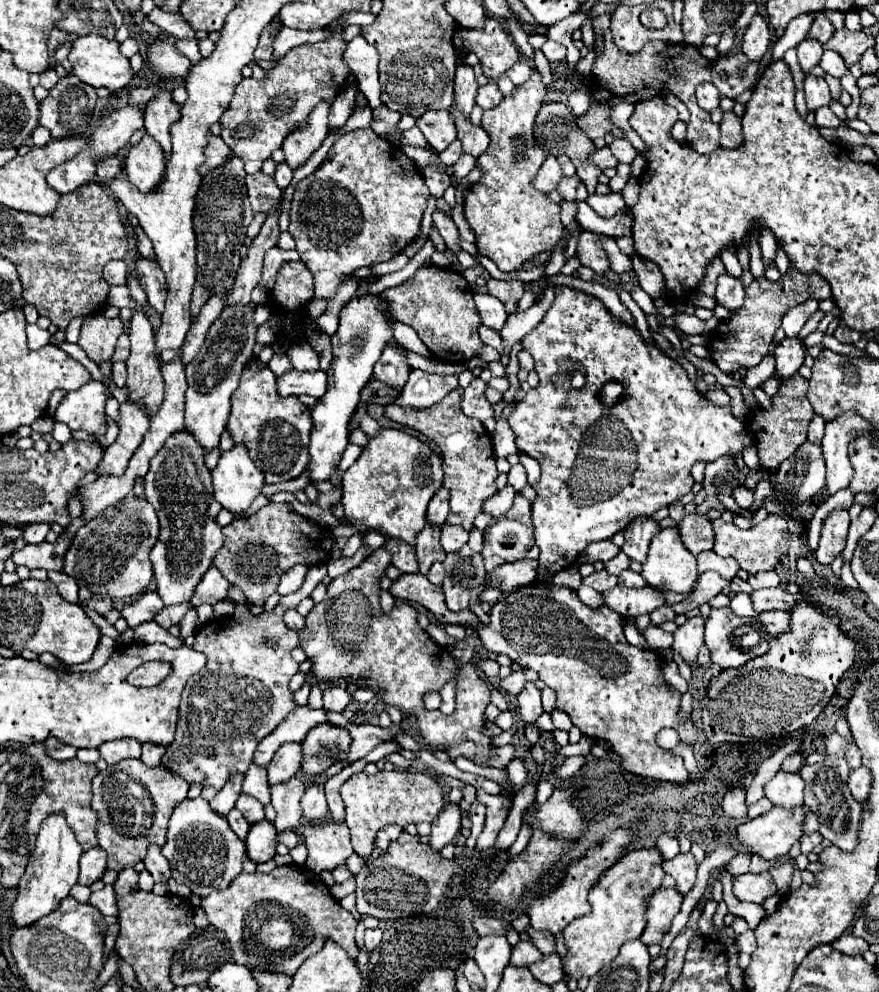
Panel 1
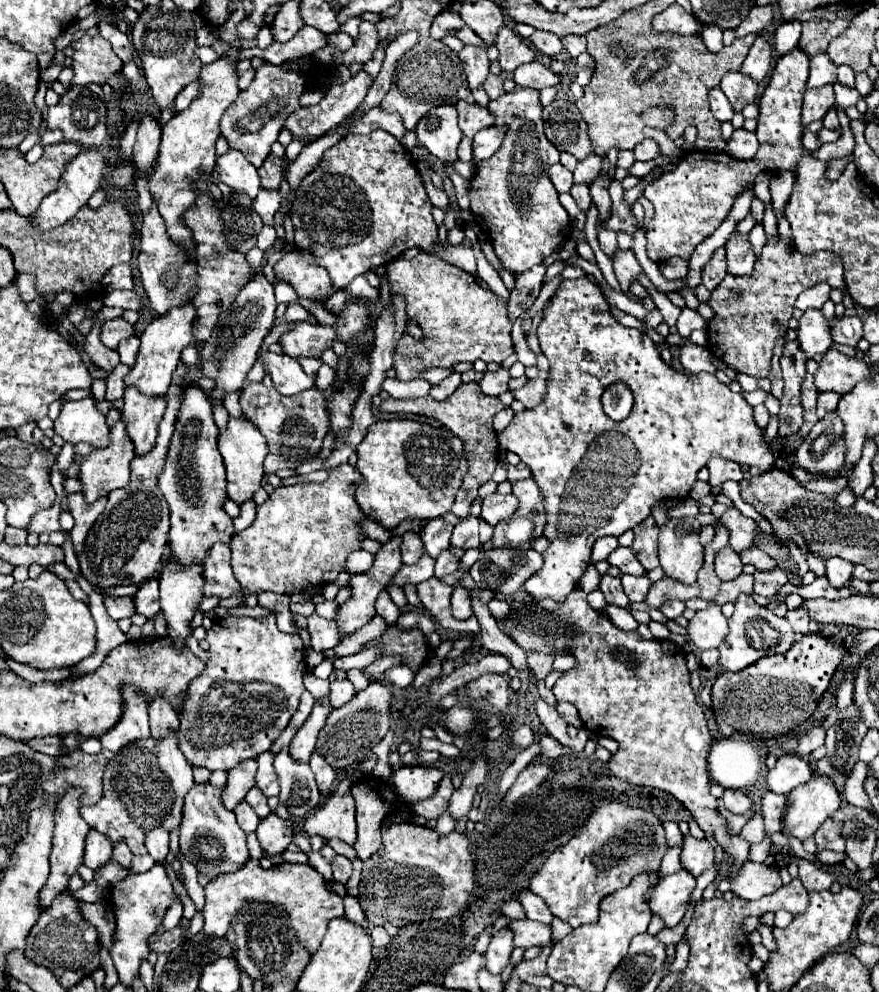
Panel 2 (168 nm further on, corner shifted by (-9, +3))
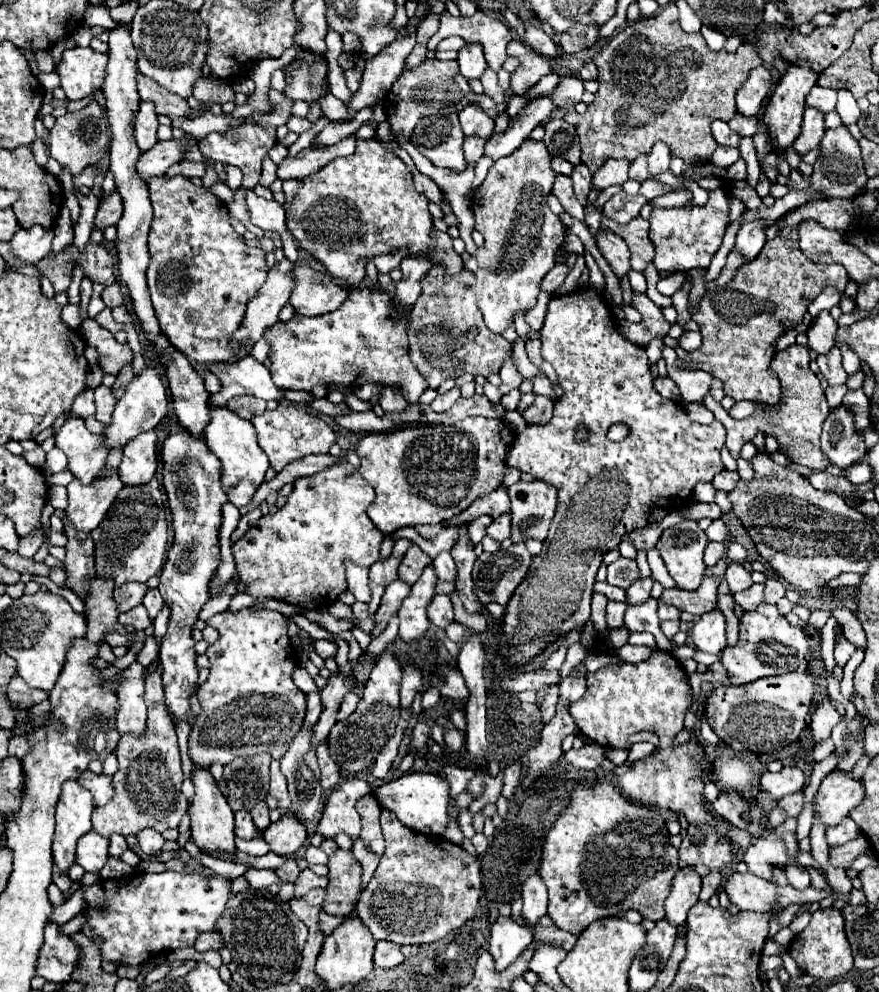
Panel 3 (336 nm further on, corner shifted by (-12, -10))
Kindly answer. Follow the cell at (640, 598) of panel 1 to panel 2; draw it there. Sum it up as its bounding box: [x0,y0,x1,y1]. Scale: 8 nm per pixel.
[645,577,699,609]

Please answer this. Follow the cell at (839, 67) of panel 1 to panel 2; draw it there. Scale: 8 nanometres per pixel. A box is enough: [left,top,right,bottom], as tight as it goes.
[837,65,855,87]

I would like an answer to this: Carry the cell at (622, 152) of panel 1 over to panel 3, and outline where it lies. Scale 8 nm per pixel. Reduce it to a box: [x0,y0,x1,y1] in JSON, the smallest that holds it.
[648,142,672,176]

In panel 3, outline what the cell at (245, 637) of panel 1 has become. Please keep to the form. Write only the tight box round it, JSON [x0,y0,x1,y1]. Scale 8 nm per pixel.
[188,608,306,768]

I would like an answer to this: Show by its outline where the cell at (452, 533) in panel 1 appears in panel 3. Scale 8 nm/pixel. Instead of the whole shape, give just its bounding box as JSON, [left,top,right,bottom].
[468,516,492,544]

